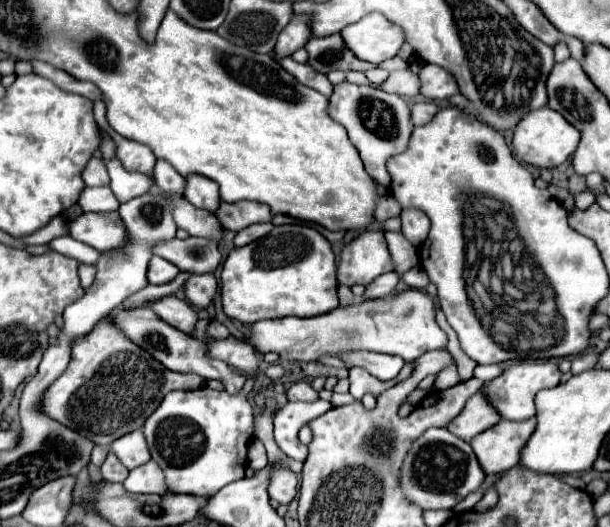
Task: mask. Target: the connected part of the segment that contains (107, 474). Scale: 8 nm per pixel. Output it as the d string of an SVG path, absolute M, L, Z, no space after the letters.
M110 453L108 459L102 465L102 477L106 481L118 481L118 483L122 483L126 479L126 475L128 475L128 469L120 463L120 459L114 453Z

